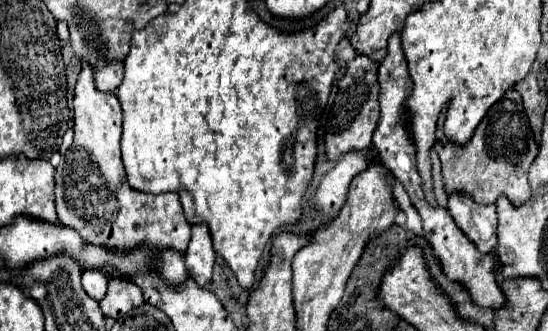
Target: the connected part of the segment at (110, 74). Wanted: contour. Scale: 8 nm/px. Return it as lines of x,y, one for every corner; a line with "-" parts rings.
108,61
102,69
96,71
94,79
96,79
96,87
100,91
116,91
118,85
122,83
122,75
124,75
124,67
120,61

